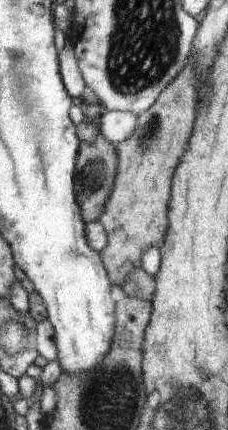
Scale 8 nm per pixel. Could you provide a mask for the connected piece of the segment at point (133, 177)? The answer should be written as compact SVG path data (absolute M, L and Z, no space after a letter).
M187 62L187 65L181 69L181 73L159 94L152 107L139 115L137 127L133 133L125 141L116 144L118 168L115 173L115 183L113 183L113 189L109 193L103 213L98 217L107 233L107 245L99 251L99 257L103 261L112 285L123 287L129 273L133 269L141 268L141 255L144 250L153 246L160 248L165 241L169 225L168 211L173 174L177 163L181 161L181 157L189 145L198 104L197 73L193 71L193 65L189 65Z

